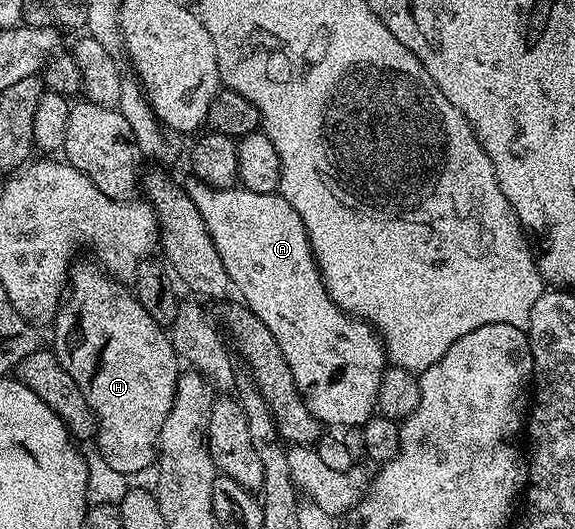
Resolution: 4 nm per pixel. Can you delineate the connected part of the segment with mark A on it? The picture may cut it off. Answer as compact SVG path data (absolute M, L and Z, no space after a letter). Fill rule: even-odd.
M197 179L188 180L185 184L187 197L197 206L213 238L213 246L217 246L217 254L221 254L229 278L233 278L236 293L242 303L251 308L265 326L269 326L269 334L277 338L277 346L281 346L281 354L285 354L285 362L291 367L305 406L309 406L323 426L344 424L351 428L354 424L366 424L376 415L383 370L389 364L383 341L372 325L348 316L327 293L301 214L297 214L283 196L274 192L253 194L253 190L242 186L210 188Z

